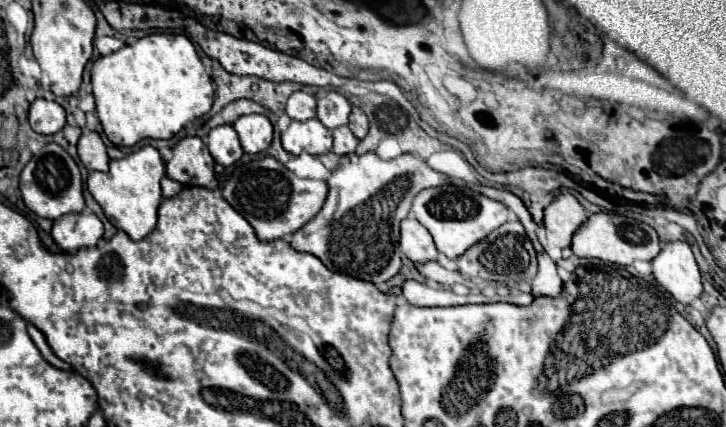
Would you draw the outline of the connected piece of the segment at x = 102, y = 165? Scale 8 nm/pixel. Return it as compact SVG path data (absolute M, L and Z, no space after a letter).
M86 130L80 140L78 140L78 156L82 160L82 164L92 172L92 170L100 170L106 172L108 170L108 154L106 154L106 146L100 138L98 132L90 132Z

